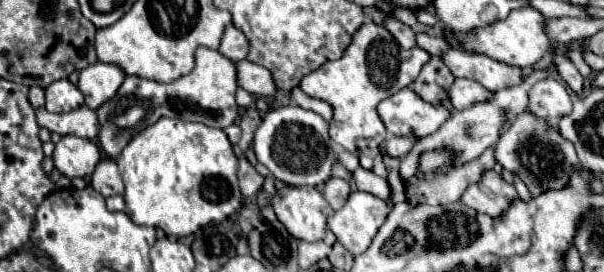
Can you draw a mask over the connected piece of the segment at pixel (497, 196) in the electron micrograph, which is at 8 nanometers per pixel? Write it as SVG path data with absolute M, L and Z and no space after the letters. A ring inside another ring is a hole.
M485 170L477 184L467 186L461 202L477 212L497 218L509 208L511 200L515 198L517 192L509 182L505 182L495 170Z

